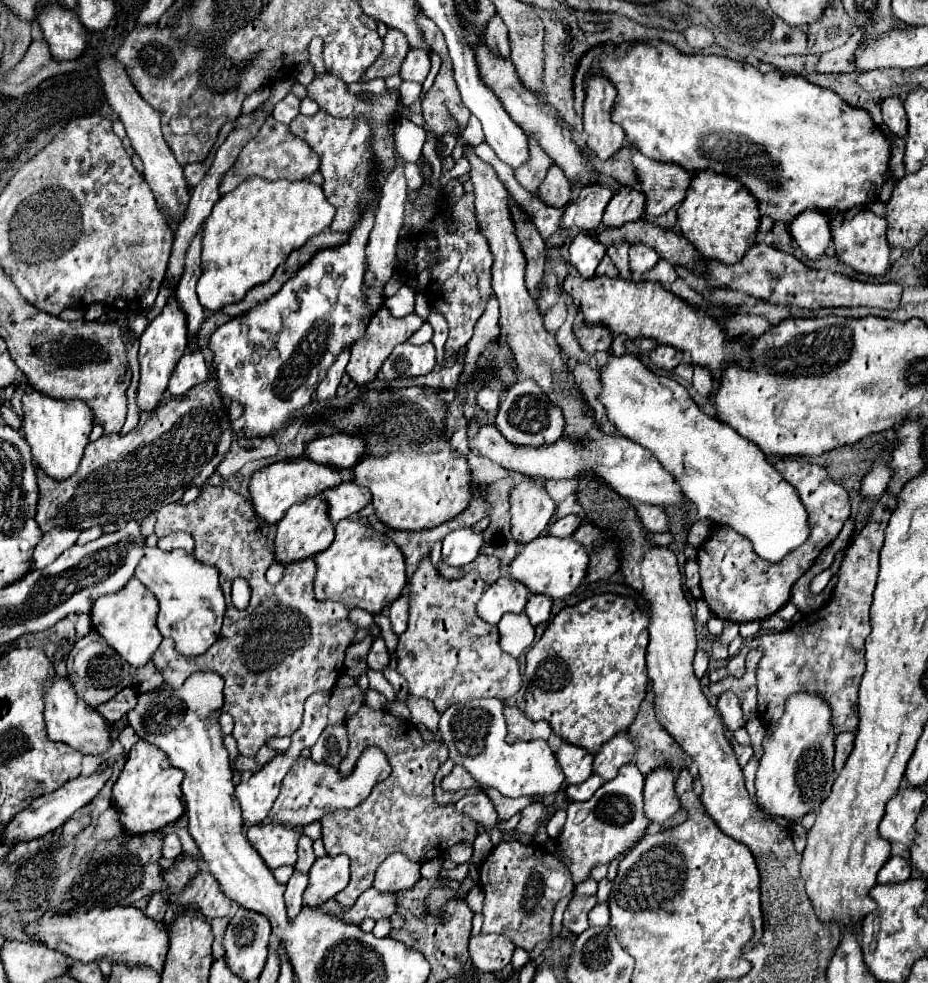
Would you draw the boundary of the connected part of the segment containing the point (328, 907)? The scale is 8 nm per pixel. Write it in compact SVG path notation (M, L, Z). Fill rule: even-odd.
M371 887L349 909L343 909L335 899L325 901L319 909L329 913L329 915L333 915L333 917L337 917L337 919L341 919L341 921L347 921L347 923L353 923L353 925L361 925L361 921L367 919L367 917L377 921L381 917L393 915L395 913L395 897L387 895L387 893L381 893L381 891Z

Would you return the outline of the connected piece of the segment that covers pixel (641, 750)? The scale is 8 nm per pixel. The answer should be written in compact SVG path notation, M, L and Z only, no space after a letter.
M641 703L637 719L627 733L633 741L637 741L635 765L643 775L649 775L653 767L667 765L673 767L673 771L681 771L691 765L689 755L685 755L679 743L657 723L653 703Z

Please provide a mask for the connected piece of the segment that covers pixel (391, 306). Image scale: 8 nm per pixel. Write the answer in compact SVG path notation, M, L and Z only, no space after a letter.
M403 285L394 296L387 297L385 300L385 306L396 318L402 318L413 313L414 305L414 293L406 285Z

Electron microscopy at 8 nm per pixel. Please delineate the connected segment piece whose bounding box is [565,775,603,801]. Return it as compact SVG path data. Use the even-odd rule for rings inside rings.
M591 775L585 783L579 783L579 785L569 785L565 789L569 801L587 801L599 787L603 785L603 781L597 777L597 775Z

